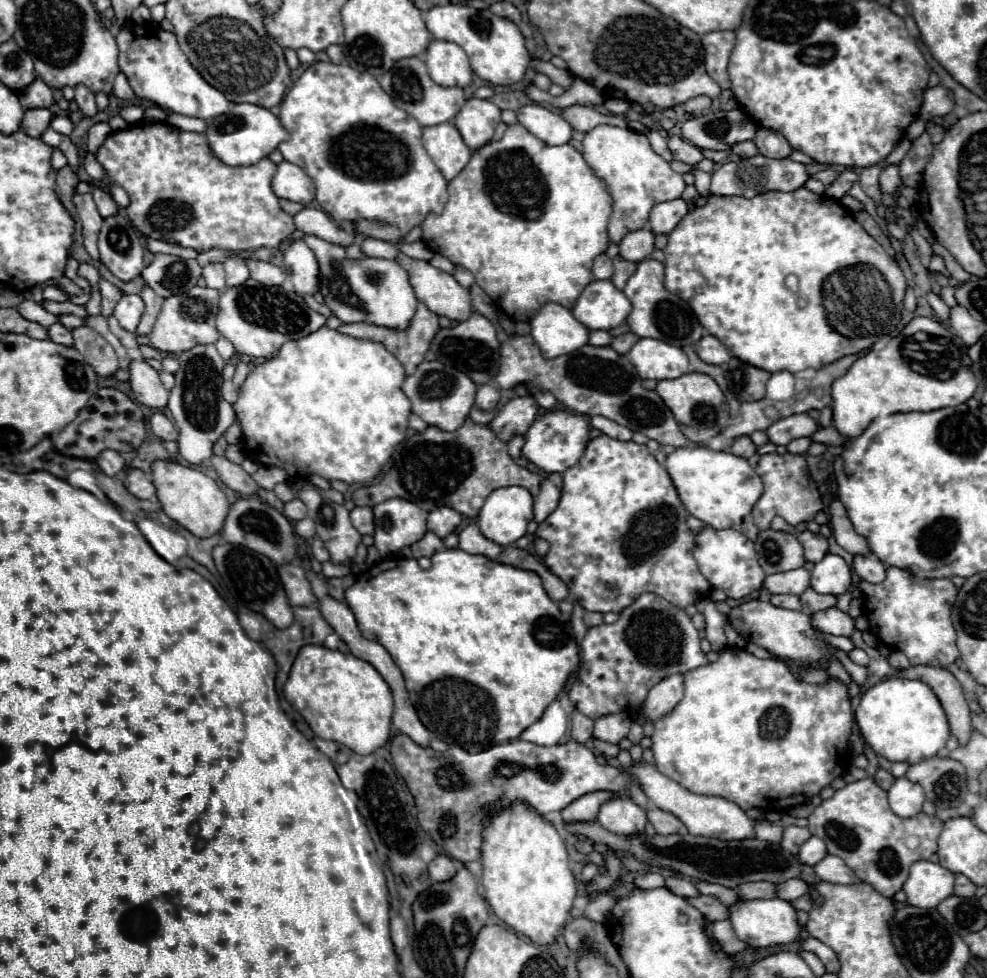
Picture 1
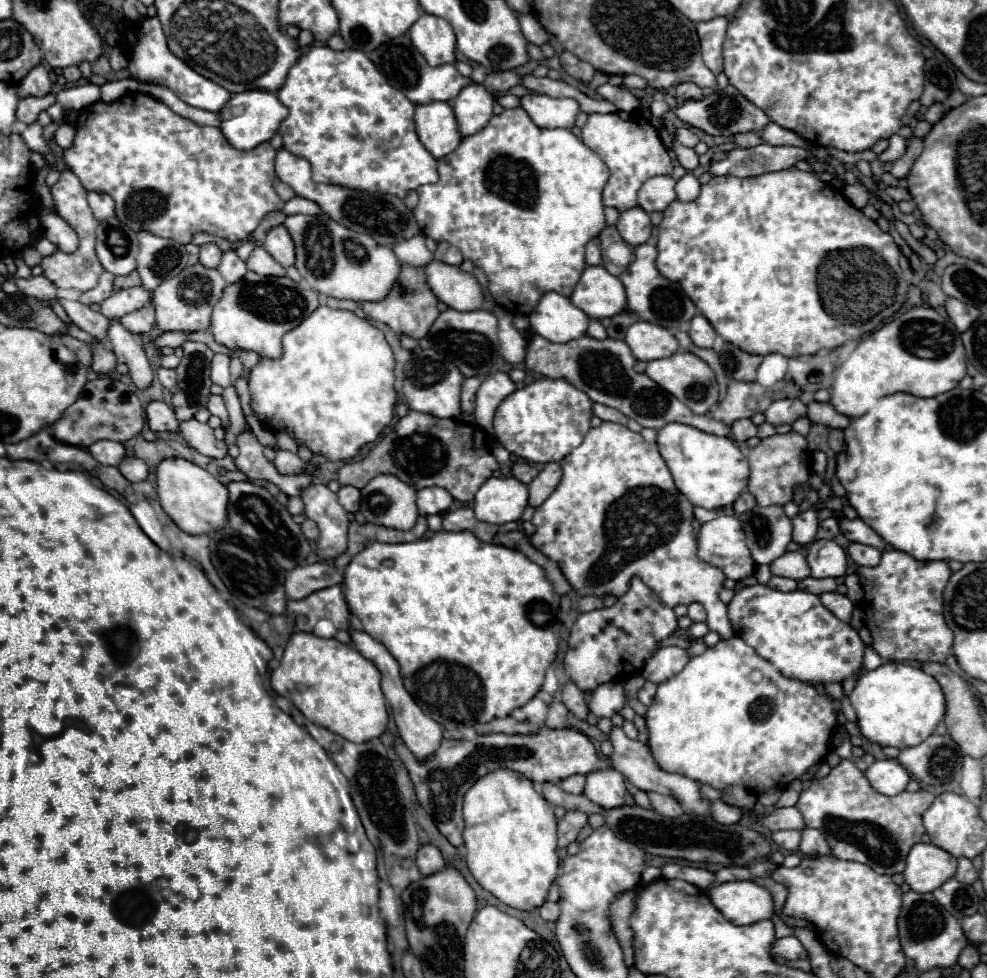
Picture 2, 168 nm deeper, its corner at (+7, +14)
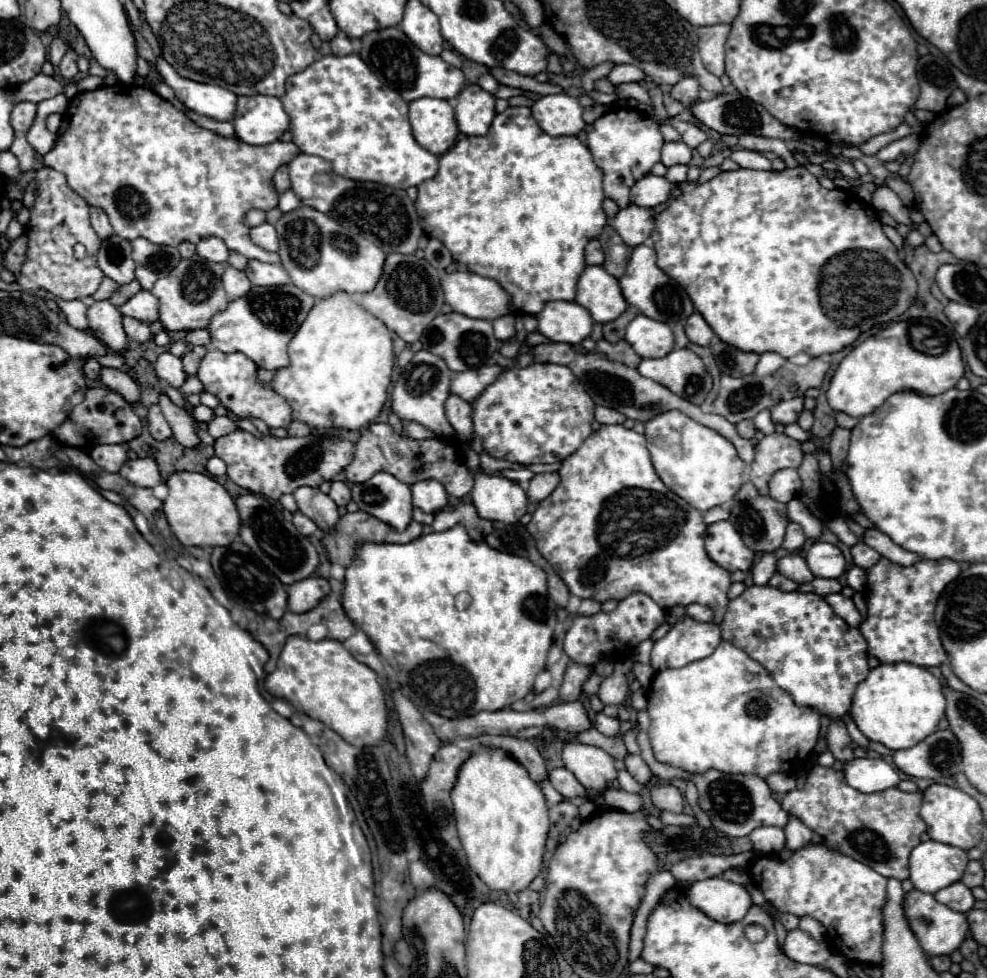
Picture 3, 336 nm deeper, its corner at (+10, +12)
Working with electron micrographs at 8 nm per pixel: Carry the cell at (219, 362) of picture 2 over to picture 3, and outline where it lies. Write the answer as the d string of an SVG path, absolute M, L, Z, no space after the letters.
M208 350L206 356L200 362L198 368L198 380L204 386L204 392L214 394L220 404L234 412L240 418L260 418L264 420L270 428L288 428L288 424L292 422L292 410L288 406L288 402L276 394L274 390L270 390L262 380L258 380L256 376L256 364L246 358L242 352L220 352L220 350Z

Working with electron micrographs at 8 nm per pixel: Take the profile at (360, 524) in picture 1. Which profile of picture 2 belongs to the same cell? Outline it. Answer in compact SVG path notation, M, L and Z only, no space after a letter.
M343 486L343 488L337 492L337 498L339 498L339 504L341 504L347 512L355 514L355 512L359 510L361 494L359 494L357 488L353 488L353 486Z

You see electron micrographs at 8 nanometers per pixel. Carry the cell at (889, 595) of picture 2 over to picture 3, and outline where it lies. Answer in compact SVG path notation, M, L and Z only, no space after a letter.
M880 558L868 570L868 616L860 626L860 632L868 642L868 654L878 658L882 664L910 662L924 668L946 664L948 656L938 636L934 608L946 584L958 574L960 564L948 558L920 560L908 568Z

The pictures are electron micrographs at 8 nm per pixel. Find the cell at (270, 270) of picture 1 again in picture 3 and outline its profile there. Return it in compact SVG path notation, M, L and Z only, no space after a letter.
M250 260L246 268L246 276L254 286L284 286L290 282L286 270L278 264L264 264L258 260Z

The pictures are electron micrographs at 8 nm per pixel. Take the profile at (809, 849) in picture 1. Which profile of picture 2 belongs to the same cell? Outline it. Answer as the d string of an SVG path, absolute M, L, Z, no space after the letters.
M781 830L781 832L773 832L773 840L785 848L787 852L797 852L799 850L799 842L801 842L801 830Z

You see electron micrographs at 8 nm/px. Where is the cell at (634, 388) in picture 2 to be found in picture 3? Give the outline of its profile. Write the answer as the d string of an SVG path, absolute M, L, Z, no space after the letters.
M538 344L532 348L532 354L534 354L534 362L552 362L552 364L562 364L562 366L568 366L576 378L584 384L584 388L590 392L590 398L598 404L598 406L608 406L608 408L614 408L618 412L622 412L624 416L628 418L636 418L640 422L646 422L650 420L654 414L658 412L666 412L666 410L680 410L684 412L686 416L690 416L692 420L696 420L698 424L702 426L708 426L716 432L720 432L724 438L728 438L734 448L738 450L738 456L746 462L746 464L752 464L754 460L754 446L750 440L744 440L738 432L736 432L736 426L732 422L726 422L726 418L722 416L716 416L716 414L704 414L698 406L686 402L684 398L678 398L674 392L670 392L666 386L650 380L650 378L644 378L642 374L638 374L636 368L628 368L620 362L612 362L600 354L578 354L574 352L574 348L570 344Z

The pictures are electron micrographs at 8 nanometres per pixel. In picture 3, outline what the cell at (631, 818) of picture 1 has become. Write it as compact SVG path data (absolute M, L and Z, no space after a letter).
M568 742L562 748L562 762L584 788L608 788L618 776L614 758L596 746Z

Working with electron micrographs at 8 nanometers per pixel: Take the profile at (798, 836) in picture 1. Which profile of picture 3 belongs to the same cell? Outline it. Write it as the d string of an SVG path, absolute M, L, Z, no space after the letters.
M708 770L704 774L692 776L692 782L698 788L698 804L702 812L708 814L710 824L716 832L722 832L726 836L748 836L758 826L786 826L788 814L782 810L780 802L774 800L772 790L768 788L764 778Z

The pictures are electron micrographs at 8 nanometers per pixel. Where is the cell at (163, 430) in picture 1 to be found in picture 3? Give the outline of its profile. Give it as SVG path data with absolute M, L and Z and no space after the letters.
M158 404L150 406L150 412L148 412L148 424L150 424L150 434L156 438L156 440L166 440L172 436L172 428L168 426L162 410Z

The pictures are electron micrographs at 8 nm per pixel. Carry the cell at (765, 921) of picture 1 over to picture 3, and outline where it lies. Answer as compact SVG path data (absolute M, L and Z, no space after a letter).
M726 878L698 880L688 888L686 898L694 908L702 910L706 916L726 924L742 920L748 908L752 906L746 888Z

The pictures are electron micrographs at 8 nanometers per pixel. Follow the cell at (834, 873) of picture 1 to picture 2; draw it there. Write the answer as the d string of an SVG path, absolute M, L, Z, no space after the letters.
M815 828L803 830L799 852L807 856L829 856L831 854L829 844L825 844L825 836L821 836L821 832L817 832Z

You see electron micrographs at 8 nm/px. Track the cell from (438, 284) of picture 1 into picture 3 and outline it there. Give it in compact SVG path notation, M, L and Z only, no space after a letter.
M452 272L442 278L446 302L468 318L496 320L512 312L512 298L492 278L472 272Z

